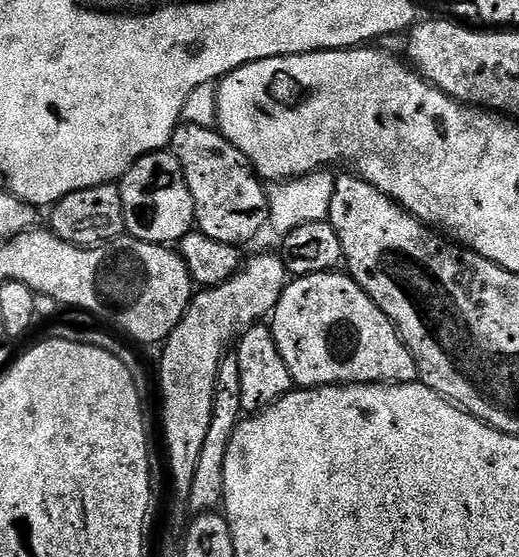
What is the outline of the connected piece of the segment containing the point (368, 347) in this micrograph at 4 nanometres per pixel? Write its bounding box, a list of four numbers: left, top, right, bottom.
[272,271,418,387]

